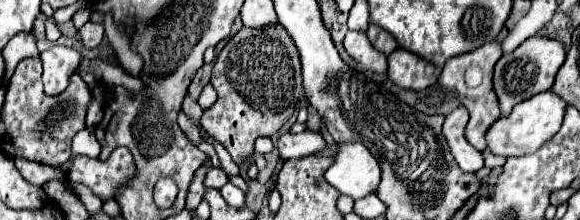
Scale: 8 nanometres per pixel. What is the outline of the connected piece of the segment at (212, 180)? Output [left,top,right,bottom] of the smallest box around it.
[204,169,230,187]

